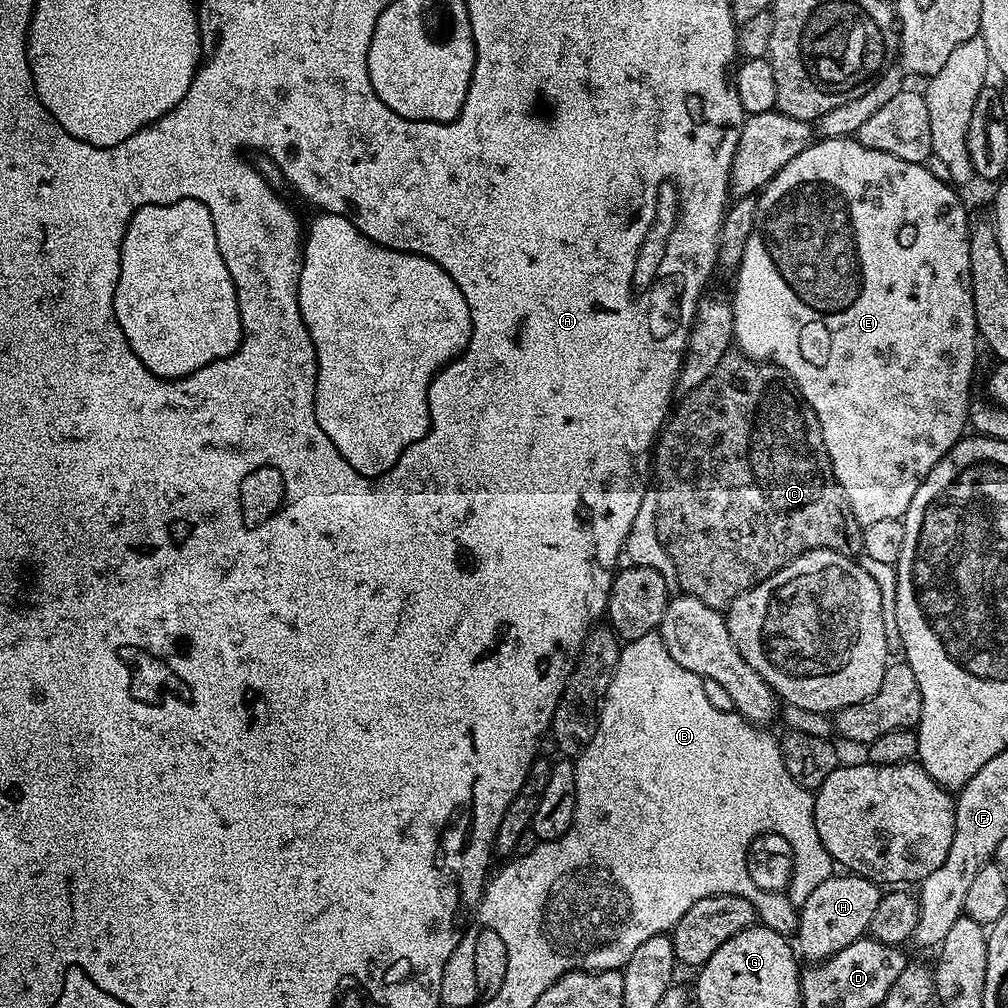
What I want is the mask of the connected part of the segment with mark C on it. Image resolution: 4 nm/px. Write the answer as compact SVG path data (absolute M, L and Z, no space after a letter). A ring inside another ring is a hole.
M730 350L714 366L714 374L706 378L694 390L683 393L680 405L675 405L674 411L667 417L666 423L654 445L654 480L656 485L656 529L662 546L666 546L666 554L670 554L670 562L674 562L676 571L675 583L680 584L681 593L706 602L706 606L717 610L727 609L734 598L750 590L758 582L770 578L783 564L796 556L815 548L825 548L841 552L843 556L858 557L863 553L862 534L864 529L848 509L848 499L836 481L832 469L832 460L826 450L826 442L822 438L822 430L818 426L818 418L814 410L801 398L795 384L789 380L777 364L765 364L762 360L752 360L739 350Z

